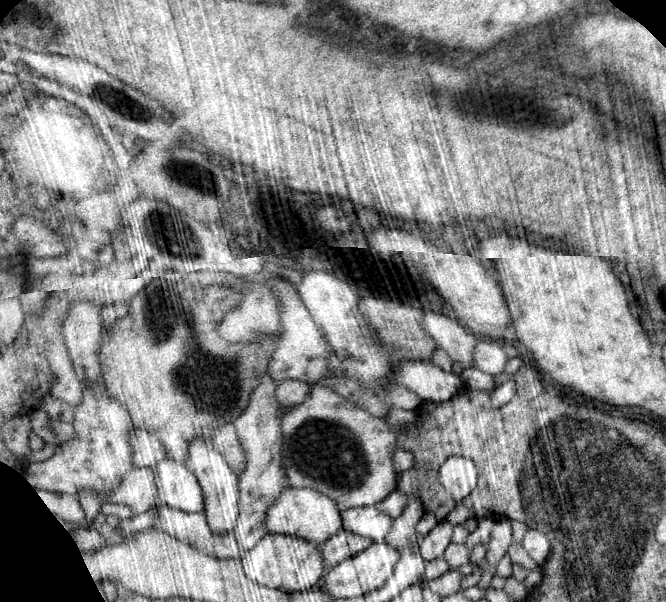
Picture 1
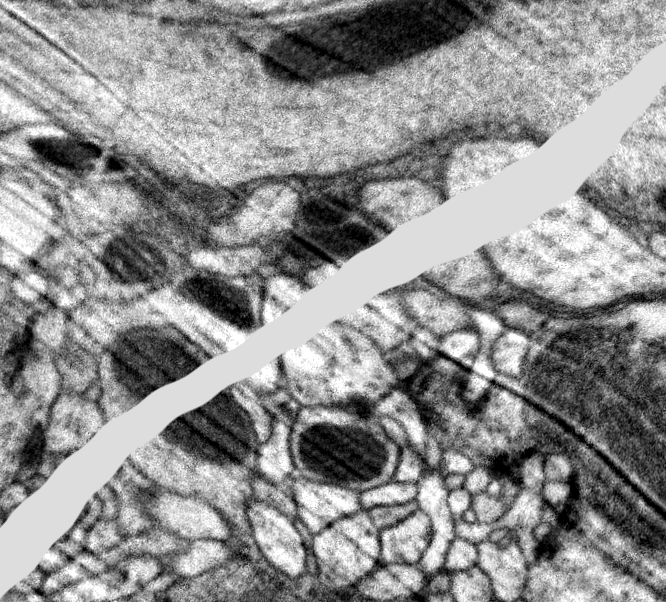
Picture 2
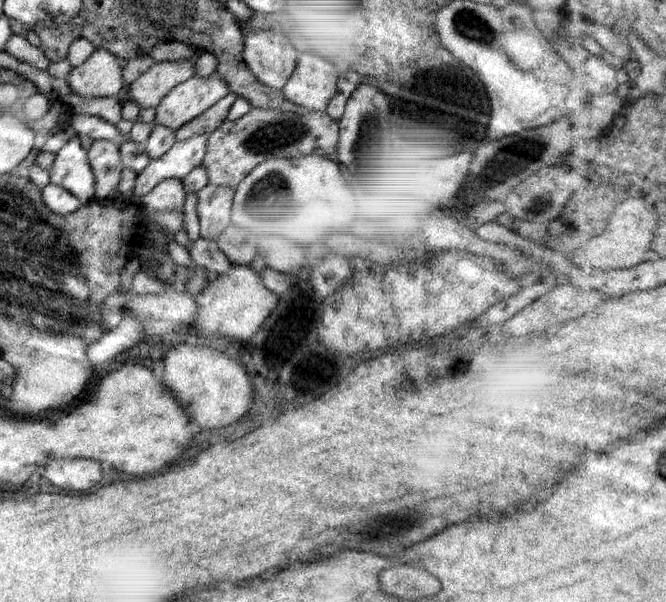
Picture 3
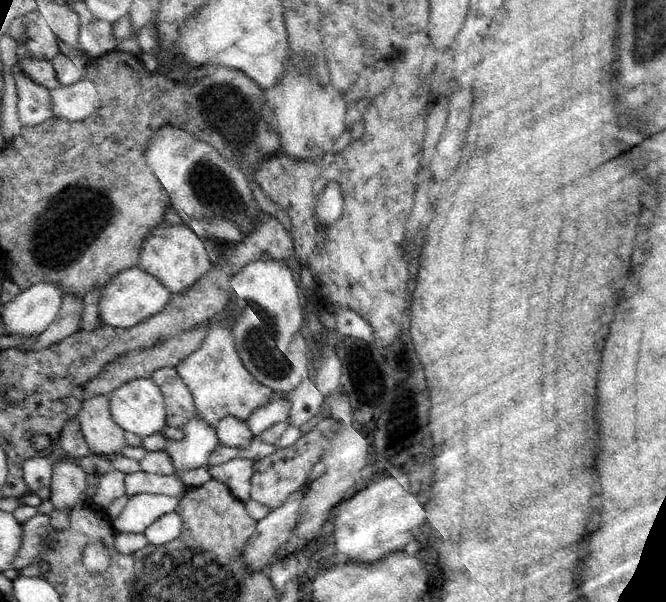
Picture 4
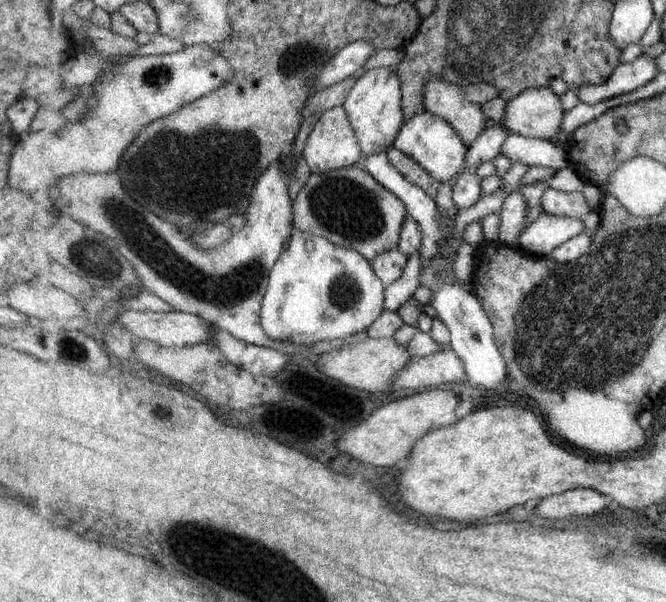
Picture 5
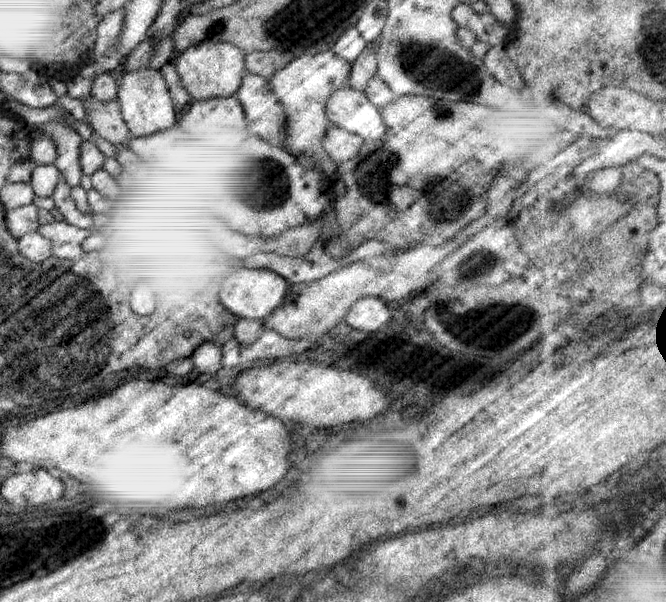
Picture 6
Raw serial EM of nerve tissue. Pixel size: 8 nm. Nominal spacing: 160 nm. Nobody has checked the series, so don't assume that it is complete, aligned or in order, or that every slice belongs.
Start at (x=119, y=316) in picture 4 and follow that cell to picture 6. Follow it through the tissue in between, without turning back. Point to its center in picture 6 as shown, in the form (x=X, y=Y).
(x=209, y=71)

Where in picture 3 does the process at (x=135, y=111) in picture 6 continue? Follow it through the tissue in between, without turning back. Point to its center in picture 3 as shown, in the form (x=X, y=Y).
(x=179, y=107)

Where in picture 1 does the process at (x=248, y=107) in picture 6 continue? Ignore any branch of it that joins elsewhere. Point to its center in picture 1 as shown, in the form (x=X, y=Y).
(x=260, y=484)

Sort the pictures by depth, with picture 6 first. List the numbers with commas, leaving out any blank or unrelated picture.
6, 1, 2, 5, 3, 4

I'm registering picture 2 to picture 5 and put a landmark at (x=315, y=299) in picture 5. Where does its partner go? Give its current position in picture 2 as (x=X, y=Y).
(x=338, y=365)

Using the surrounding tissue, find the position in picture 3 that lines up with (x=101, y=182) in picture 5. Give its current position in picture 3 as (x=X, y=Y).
(x=523, y=130)

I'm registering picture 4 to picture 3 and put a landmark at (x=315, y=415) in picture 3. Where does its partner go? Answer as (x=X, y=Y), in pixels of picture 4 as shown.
(x=439, y=369)

